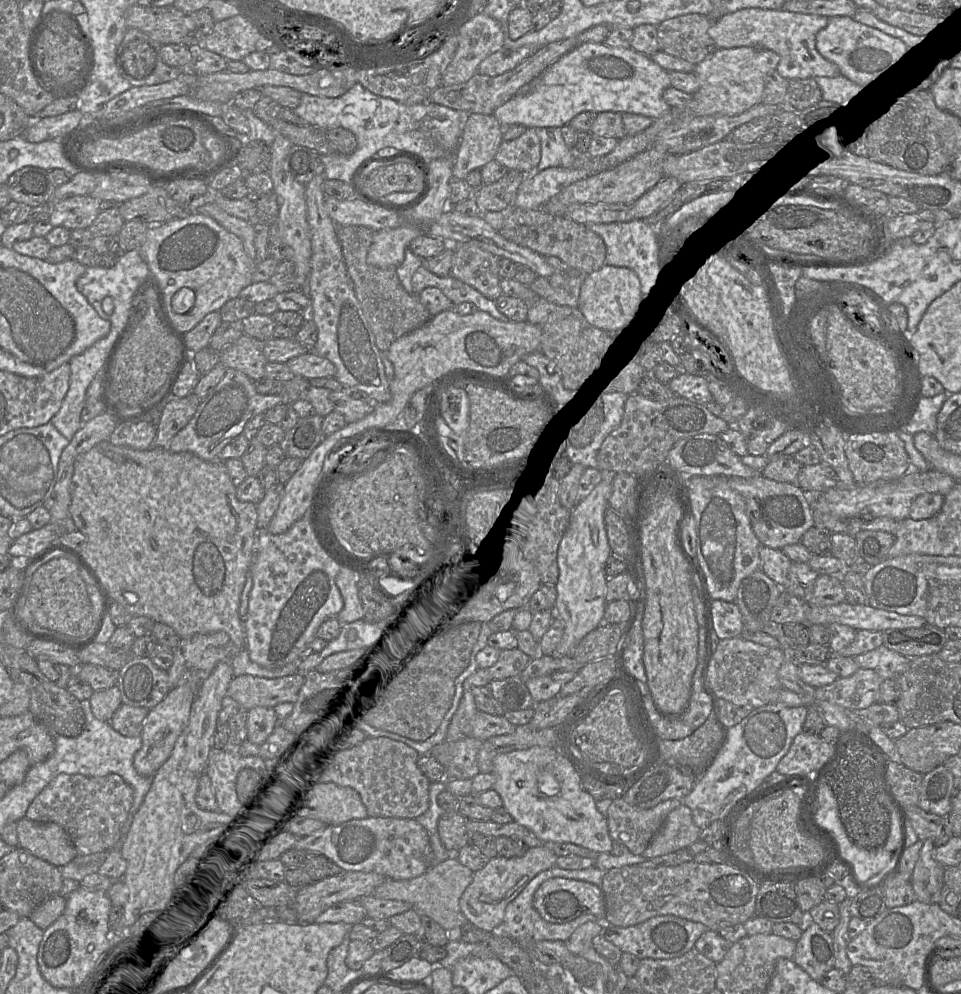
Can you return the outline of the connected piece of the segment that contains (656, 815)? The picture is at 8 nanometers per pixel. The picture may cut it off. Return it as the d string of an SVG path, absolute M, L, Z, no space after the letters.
M624 798L613 800L607 812L609 834L614 842L641 855L658 832L668 814L681 805L679 799L668 799L650 809L629 805Z

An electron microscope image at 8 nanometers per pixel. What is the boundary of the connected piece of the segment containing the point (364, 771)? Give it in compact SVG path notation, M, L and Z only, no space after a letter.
M372 738L366 747L343 755L314 756L313 784L352 788L365 805L369 817L416 819L429 808L431 782L418 766L422 756L408 745L388 738Z

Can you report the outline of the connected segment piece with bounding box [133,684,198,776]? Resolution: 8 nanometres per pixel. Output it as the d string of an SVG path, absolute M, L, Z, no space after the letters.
M189 684L172 688L160 703L149 710L140 735L142 746L133 758L133 766L139 775L153 776L169 758L177 738L188 723L197 689L197 686Z

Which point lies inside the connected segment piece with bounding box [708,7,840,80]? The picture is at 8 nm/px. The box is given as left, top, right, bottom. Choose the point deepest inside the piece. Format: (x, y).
(792, 35)

